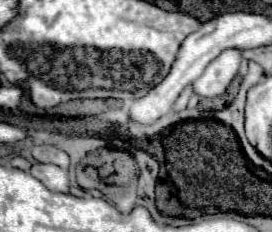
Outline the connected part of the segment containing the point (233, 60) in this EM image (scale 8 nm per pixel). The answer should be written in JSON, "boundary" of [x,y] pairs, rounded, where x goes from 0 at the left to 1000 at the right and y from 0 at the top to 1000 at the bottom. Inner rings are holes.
{"boundary":[[[824,211],[743,315],[743,332],[728,349],[706,358],[713,392],[735,418],[801,418],[831,392],[838,358],[860,341],[860,323],[875,315],[890,237],[875,228],[875,211]]]}

